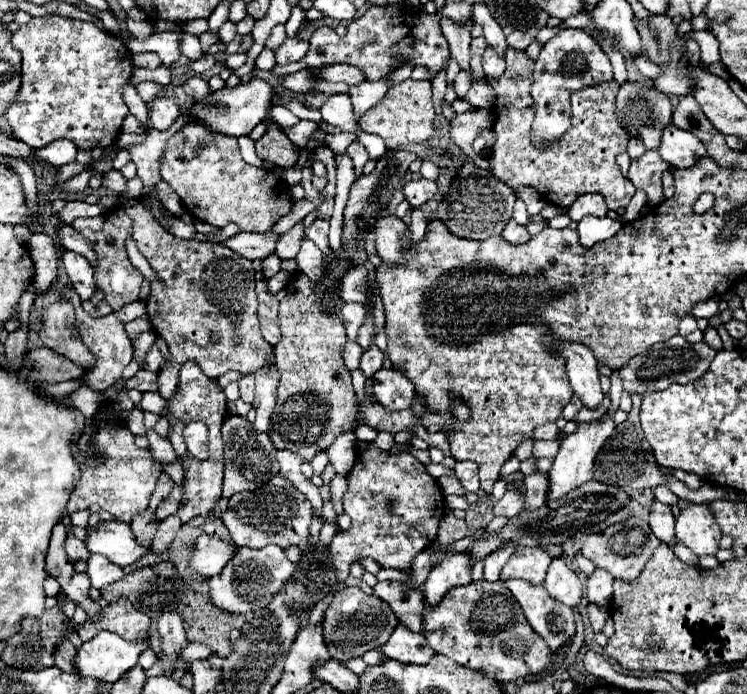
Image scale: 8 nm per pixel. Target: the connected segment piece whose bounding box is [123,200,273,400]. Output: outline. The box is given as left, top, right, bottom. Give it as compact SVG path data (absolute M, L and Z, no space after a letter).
M125 200L123 206L133 216L133 240L139 252L159 276L159 280L151 282L147 298L151 328L167 342L171 352L171 362L159 372L159 394L165 400L173 394L179 368L187 360L195 360L211 378L221 378L229 370L255 374L257 368L267 364L273 356L273 346L259 332L251 260L223 244L171 236L137 200Z

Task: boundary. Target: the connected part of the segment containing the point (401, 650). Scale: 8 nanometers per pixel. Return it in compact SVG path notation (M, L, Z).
M399 624L395 628L395 632L387 640L387 644L383 644L381 652L389 658L403 660L409 664L425 664L435 654L429 648L429 644L421 632L413 632L409 628L405 628L403 624Z

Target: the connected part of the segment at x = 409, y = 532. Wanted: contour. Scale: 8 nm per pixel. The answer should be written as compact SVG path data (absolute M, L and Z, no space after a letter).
M373 442L357 456L353 470L347 474L349 488L343 496L343 508L351 516L351 528L347 534L337 534L329 546L331 566L335 570L337 582L345 582L349 576L349 566L359 556L369 556L379 562L383 568L395 568L405 574L411 574L411 560L429 544L437 540L439 520L445 514L445 498L439 490L439 484L433 476L427 474L425 466L408 452L395 455L382 452Z

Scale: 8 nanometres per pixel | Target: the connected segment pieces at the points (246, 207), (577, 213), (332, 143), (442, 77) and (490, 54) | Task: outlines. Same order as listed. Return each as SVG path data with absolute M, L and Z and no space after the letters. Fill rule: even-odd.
M187 123L168 140L161 160L161 176L177 192L191 216L219 228L235 222L243 232L267 232L293 208L293 198L285 180L273 170L247 164L241 158L237 138L213 137L209 129L199 123ZM201 143L207 148L195 154Z
M585 194L579 196L569 208L567 208L567 216L575 222L579 222L585 216L597 216L603 218L607 216L607 204L605 198L601 194Z
M345 132L327 134L327 136L325 136L325 144L327 144L329 148L333 148L337 156L343 156L343 154L345 154L345 148L347 148L355 138L357 138L355 134L345 134Z
M444 68L432 81L433 88L433 105L435 113L440 116L442 115L442 103L445 96L446 83L446 69Z
M487 48L483 56L483 72L487 80L497 80L505 72L505 60L501 60L501 56L497 56L491 48Z

